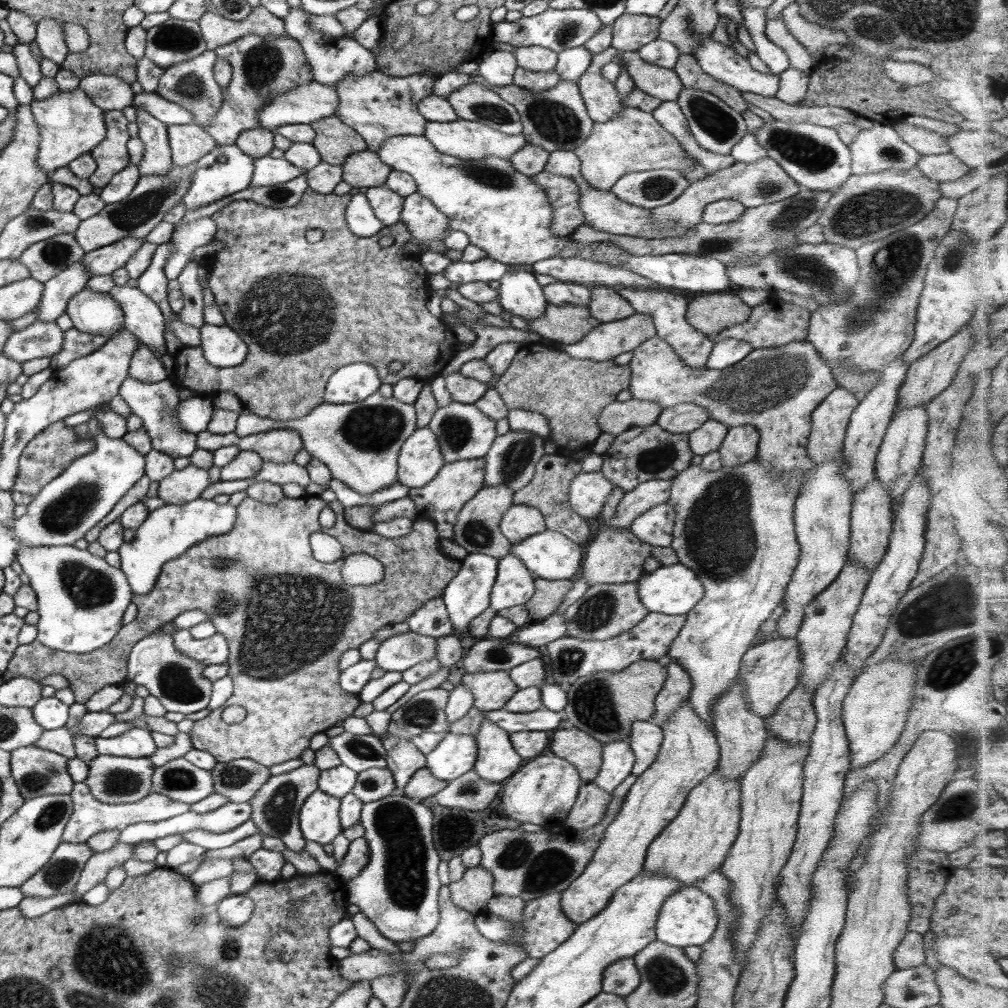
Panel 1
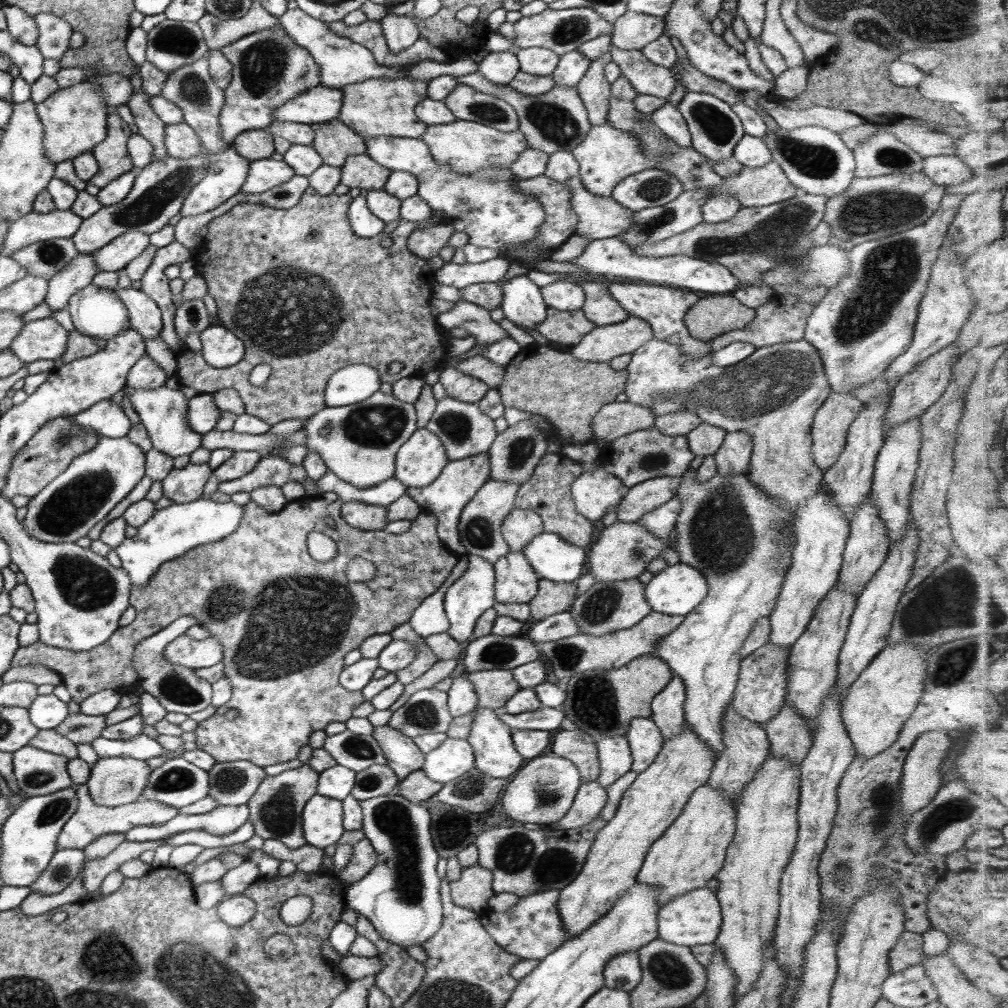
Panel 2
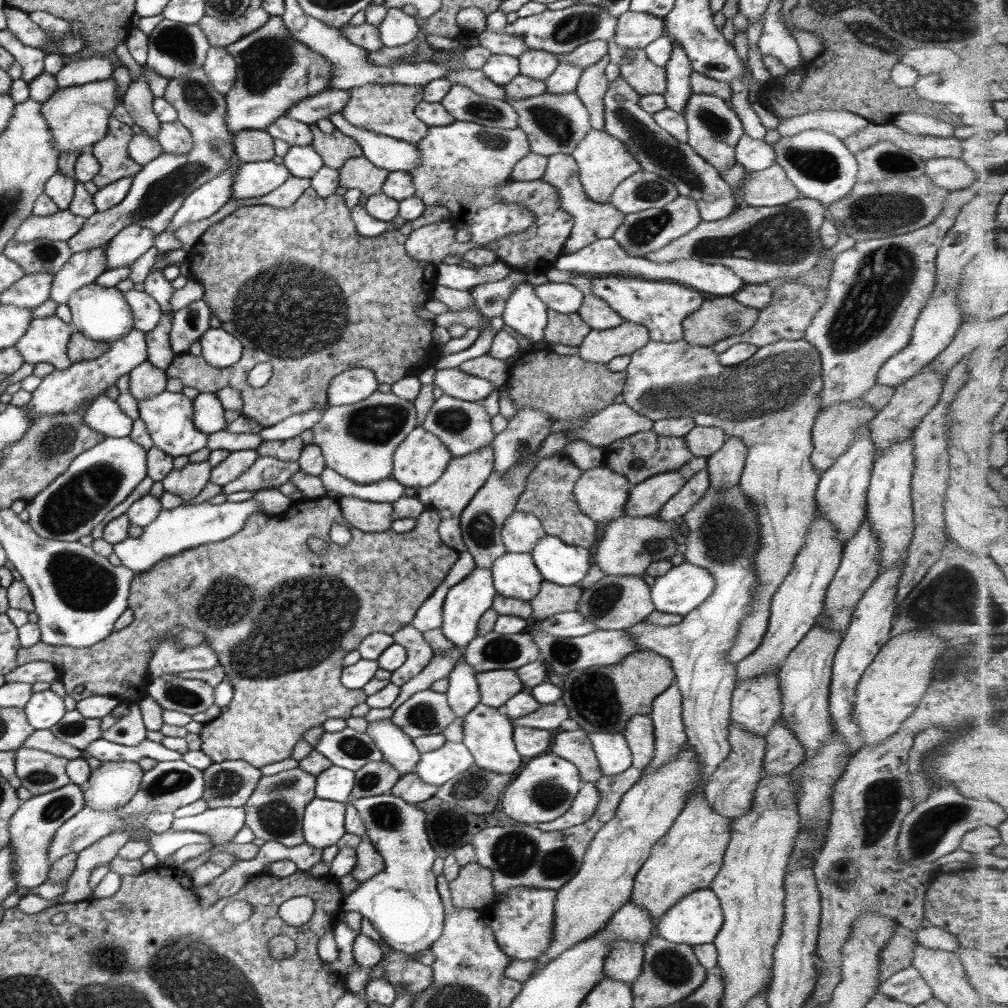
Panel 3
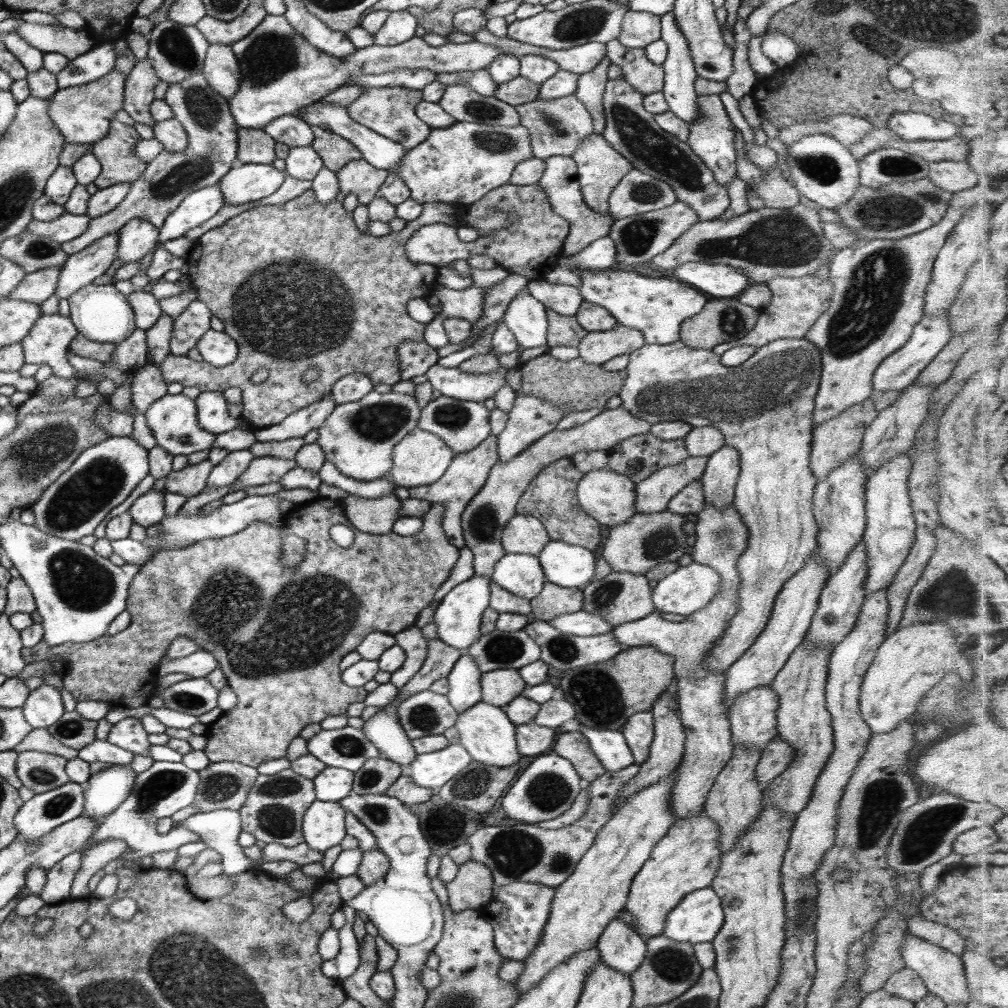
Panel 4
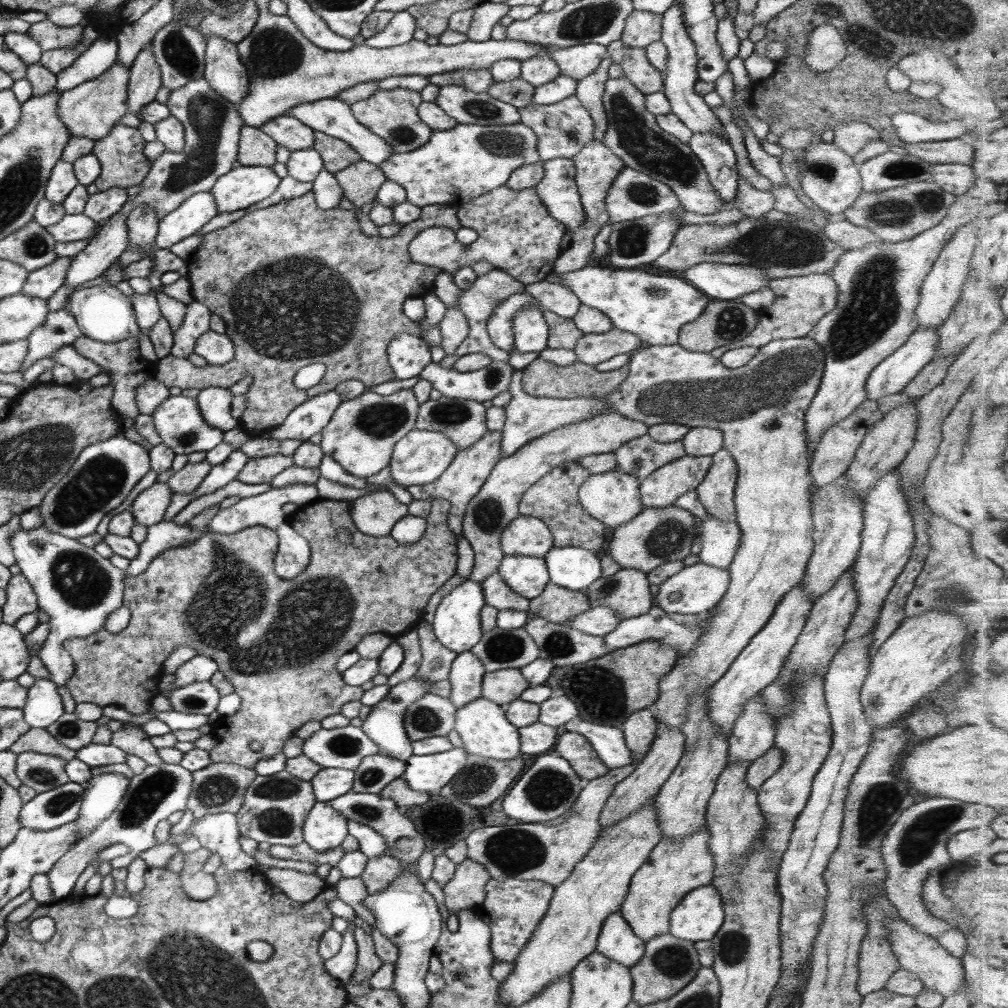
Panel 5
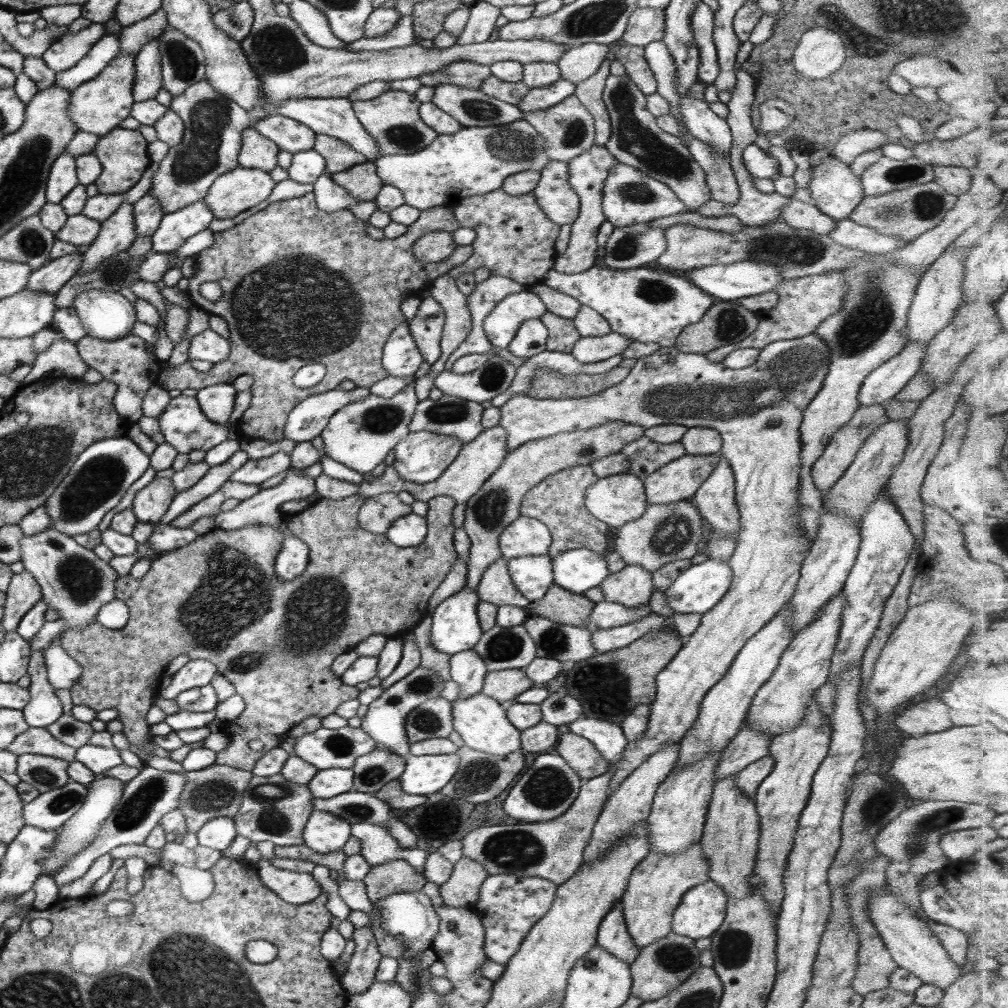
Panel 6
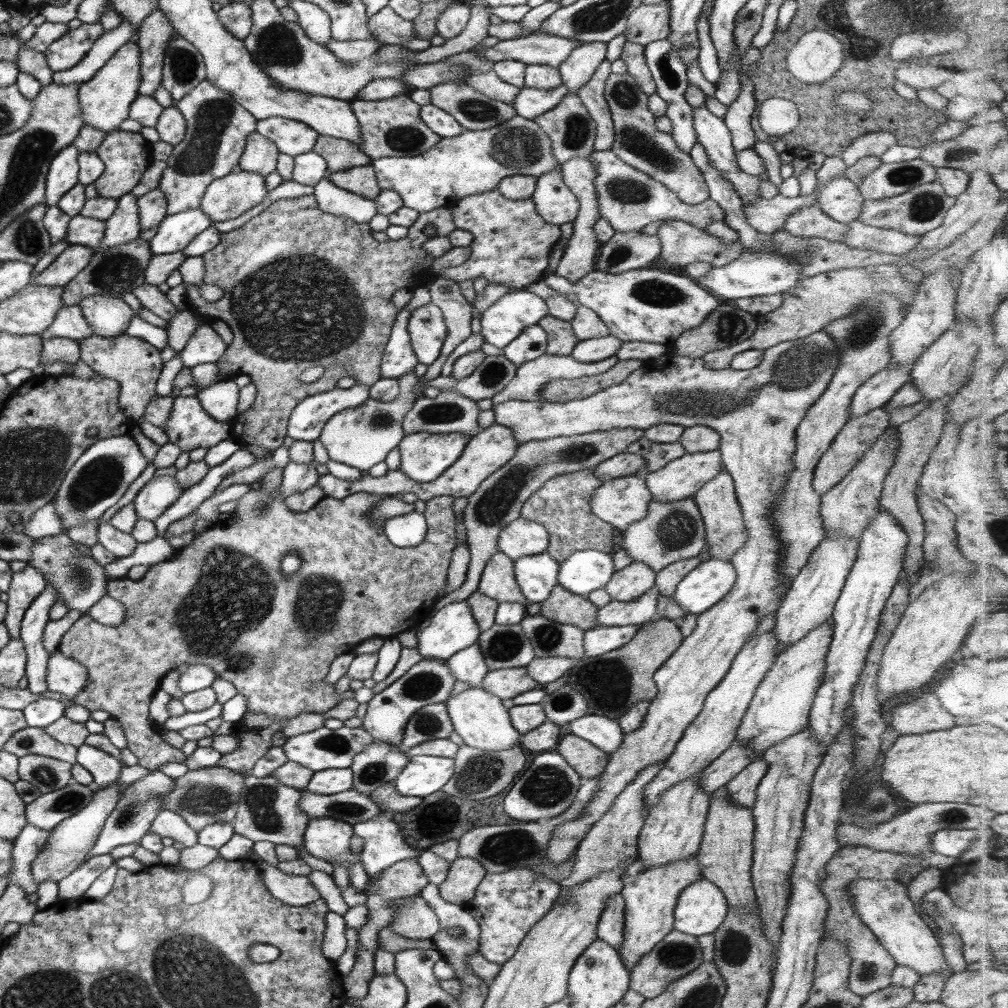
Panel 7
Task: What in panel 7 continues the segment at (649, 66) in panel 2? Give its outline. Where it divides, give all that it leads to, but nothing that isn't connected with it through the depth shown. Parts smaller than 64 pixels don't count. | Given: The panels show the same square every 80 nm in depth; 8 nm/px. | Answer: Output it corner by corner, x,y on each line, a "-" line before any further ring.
630,41
624,44
620,59
624,60
627,66
627,73
636,79
642,92
647,95
654,94
657,86
652,78
649,66
646,64
645,49

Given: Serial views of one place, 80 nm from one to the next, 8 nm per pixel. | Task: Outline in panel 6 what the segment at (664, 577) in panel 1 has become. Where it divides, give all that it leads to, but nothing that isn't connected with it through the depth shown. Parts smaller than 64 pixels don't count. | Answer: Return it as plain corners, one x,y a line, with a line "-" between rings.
708,559
700,564
691,564
680,576
673,580
673,583
664,590
665,599
668,606
675,613
707,613
711,608
714,608
720,599
728,592
729,586
733,579
732,569
728,563

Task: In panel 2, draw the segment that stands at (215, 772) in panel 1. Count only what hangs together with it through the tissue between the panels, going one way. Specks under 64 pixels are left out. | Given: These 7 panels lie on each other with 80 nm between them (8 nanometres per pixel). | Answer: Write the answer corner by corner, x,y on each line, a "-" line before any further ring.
246,760
217,763
209,772
210,792
219,806
247,804
266,778
264,768

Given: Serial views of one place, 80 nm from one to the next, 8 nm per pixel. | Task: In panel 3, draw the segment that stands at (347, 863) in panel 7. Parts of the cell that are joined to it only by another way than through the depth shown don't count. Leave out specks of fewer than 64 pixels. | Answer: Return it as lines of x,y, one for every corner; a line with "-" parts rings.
315,797
303,816
304,844
325,849
335,845
345,831
345,804

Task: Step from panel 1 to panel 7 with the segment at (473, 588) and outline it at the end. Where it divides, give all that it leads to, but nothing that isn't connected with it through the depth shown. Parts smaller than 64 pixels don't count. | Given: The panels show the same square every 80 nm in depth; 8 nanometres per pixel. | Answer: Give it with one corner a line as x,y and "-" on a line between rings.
463,600
462,602
451,602
450,604
443,606
440,610
433,611
429,619
429,623
421,631
418,631
418,628
415,630
417,633
417,651
423,658
424,656
434,656
435,658
446,660
453,654
456,654
459,650
468,648
471,644
474,644
479,640
481,630
472,616
467,600

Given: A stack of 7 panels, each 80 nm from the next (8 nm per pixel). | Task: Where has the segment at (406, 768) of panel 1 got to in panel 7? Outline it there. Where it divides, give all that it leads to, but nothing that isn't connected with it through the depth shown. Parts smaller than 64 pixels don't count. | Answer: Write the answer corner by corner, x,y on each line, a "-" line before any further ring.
422,659
406,671
398,680
375,694
367,702
367,711
362,719
362,728
375,739
403,750
404,728
409,718
423,706
433,702
445,702
454,686
455,676
444,661

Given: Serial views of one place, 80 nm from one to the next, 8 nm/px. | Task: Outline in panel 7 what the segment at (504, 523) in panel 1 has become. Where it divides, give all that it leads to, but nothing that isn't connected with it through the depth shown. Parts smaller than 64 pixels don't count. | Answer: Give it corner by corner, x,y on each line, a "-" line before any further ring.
520,517
500,531
497,545
500,552
514,561
521,556
546,553
549,534
544,526

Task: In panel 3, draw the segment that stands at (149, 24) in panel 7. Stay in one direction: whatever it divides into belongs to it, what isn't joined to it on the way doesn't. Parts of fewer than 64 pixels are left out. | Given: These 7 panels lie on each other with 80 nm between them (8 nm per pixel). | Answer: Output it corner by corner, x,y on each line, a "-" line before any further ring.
146,70
139,74
128,85
126,92
121,98
121,103
134,119
134,122
144,129
146,135
156,139
160,128
160,120
153,111
154,95
150,90

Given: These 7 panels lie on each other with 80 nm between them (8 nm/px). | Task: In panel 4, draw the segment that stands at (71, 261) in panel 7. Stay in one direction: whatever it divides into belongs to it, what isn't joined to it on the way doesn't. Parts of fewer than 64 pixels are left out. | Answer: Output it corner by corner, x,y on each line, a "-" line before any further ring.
50,267
44,270
26,273
25,278
18,283
16,291
12,291
6,298
20,300
27,303
41,305
56,291
60,267

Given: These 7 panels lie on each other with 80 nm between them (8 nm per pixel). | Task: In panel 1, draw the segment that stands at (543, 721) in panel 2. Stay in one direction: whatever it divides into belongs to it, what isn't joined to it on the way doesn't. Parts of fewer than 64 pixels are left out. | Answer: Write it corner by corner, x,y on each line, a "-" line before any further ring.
546,708
532,712
514,713
507,710
498,709
484,712
492,724
504,729
506,734
516,732
546,732
554,730
560,724
558,712

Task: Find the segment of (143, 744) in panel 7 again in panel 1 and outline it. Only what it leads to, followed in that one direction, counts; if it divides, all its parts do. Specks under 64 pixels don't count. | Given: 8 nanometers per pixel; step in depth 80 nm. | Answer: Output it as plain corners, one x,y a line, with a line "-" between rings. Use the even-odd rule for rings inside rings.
308,494
296,499
285,496
278,504
264,504
247,496
236,507
237,517
232,531
205,538
189,547
178,558
168,560
162,565
150,592
132,595
131,602
137,606
136,618
130,624
120,627
108,644
93,652
78,654
54,650
35,640
30,644
19,645
8,663
6,673
13,677
25,676
38,682
51,674
62,675
69,682
74,702
85,704
95,692
105,686
127,685
129,652
138,640
165,629
167,622
173,622
183,612
201,610
214,623
216,632
228,641
227,675
233,680
233,693
222,707
194,722
188,733
192,746
208,752
217,763
248,758
270,768
301,758
316,734
340,725
344,719
354,714
361,703
358,695
346,692
339,685
339,660
342,654
347,650
357,649
372,639
376,631
404,622
432,597
442,596
444,588
456,576
461,565
461,561
442,552
439,545
440,535
430,519
419,515
408,535
402,538
384,538
371,530
362,531
349,526
343,509
338,500
324,502
319,496
-
324,506
330,506
336,514
336,524
332,528
323,528
319,524
318,515
-
312,532
322,532
337,538
344,551
343,557
336,562
318,562
311,551
309,536
-
354,553
368,554
384,565
384,578
380,583
368,586
345,584
340,570
345,557
-
296,580
300,580
300,586
302,580
306,580
306,588
296,588
-
234,705
244,707
246,717
240,724
226,724
220,715
224,708

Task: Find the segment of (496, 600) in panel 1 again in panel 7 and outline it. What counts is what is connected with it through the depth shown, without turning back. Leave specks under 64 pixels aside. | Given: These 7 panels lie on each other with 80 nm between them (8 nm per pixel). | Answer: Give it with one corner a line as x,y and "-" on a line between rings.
548,553
521,556
514,560
515,580
528,602
540,603
558,585
560,563

